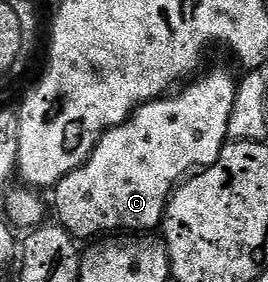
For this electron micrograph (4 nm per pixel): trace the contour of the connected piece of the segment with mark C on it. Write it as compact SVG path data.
M213 69L210 73L204 73L177 91L182 93L174 92L140 105L121 125L108 129L85 160L85 164L66 174L57 184L56 220L73 238L97 239L118 231L156 230L165 219L165 206L169 204L174 189L194 171L203 170L217 162L229 137L231 107L235 105L239 81L225 69Z

